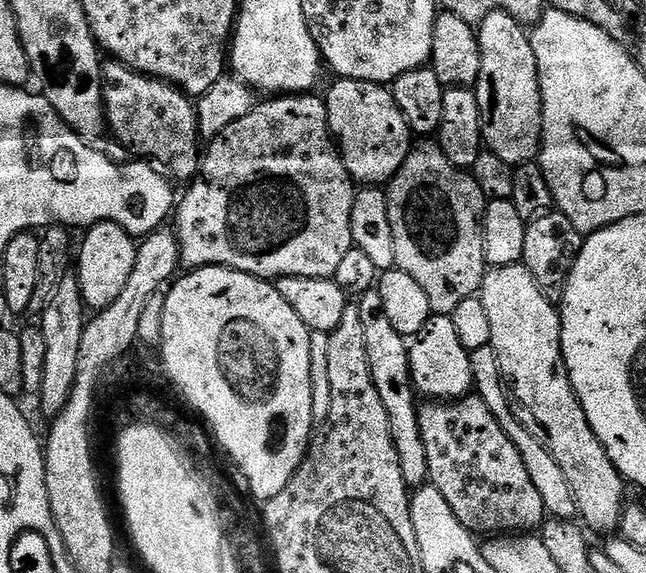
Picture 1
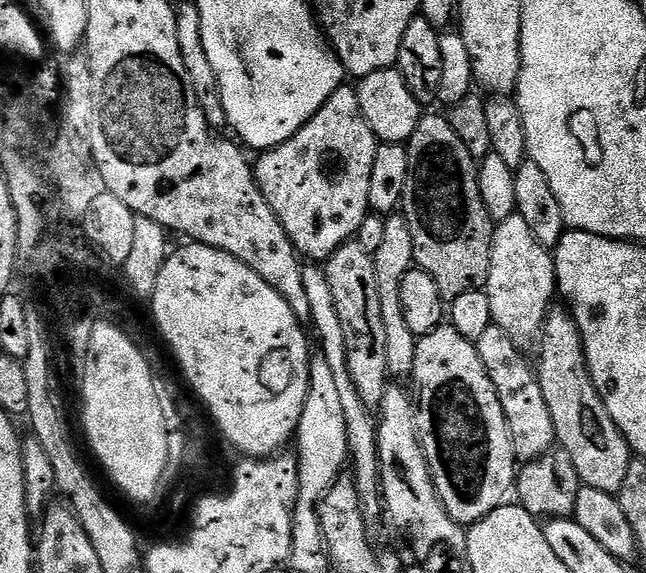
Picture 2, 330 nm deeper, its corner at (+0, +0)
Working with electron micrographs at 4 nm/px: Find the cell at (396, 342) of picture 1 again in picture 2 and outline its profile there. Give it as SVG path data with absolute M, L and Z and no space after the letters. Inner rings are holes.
M400 214L389 215L386 219L386 230L384 231L383 241L380 249L372 257L374 262L374 274L378 278L378 303L382 306L382 322L386 326L386 366L388 375L393 381L404 382L400 380L409 379L414 370L414 354L416 353L417 337L406 326L406 317L402 315L402 278L414 266L414 238L410 238L410 226L407 219Z

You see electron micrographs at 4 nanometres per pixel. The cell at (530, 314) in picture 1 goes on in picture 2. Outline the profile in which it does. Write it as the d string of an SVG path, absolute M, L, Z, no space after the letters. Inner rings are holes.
M518 214L499 221L495 225L492 234L492 249L490 250L490 274L486 291L490 298L490 314L492 323L502 326L510 338L521 346L535 341L544 330L544 319L547 318L550 309L553 307L552 299L557 299L558 289L556 287L556 261L553 253L534 238L530 226Z

